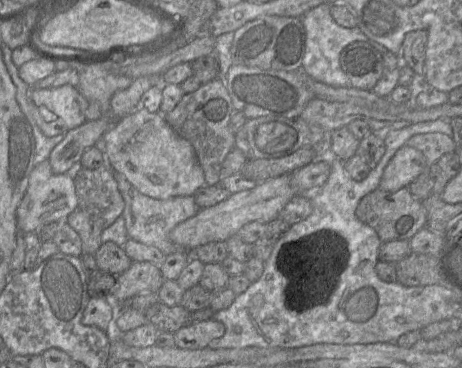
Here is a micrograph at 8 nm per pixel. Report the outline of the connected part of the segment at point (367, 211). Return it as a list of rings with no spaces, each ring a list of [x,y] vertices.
[[[408,187],[393,193],[378,188],[368,193],[360,200],[356,216],[376,231],[382,243],[410,240],[419,230],[427,226],[426,210],[422,201],[416,199]]]

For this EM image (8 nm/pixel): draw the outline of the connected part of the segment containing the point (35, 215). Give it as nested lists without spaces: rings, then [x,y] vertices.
[[[48,160],[35,165],[29,176],[26,193],[16,210],[17,229],[25,235],[36,235],[39,229],[54,221],[65,221],[78,209],[72,173],[54,174]]]

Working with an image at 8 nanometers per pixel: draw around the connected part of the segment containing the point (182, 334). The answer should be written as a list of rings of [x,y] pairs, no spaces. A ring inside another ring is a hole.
[[[213,319],[189,324],[174,333],[175,346],[189,350],[203,349],[212,340],[222,337],[224,333],[225,326]]]

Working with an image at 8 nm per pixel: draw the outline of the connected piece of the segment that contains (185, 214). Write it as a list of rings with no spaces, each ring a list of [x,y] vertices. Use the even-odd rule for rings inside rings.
[[[114,171],[114,177],[125,203],[122,216],[125,220],[125,227],[129,239],[154,246],[161,250],[165,256],[176,251],[178,247],[169,239],[169,233],[178,224],[195,216],[199,212],[200,208],[195,202],[194,195],[158,200],[141,194],[127,181],[123,174]]]

